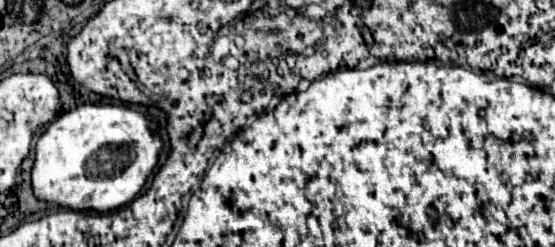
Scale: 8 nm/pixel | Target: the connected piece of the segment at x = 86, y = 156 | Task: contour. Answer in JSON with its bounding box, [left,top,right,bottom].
[31,105,163,213]

